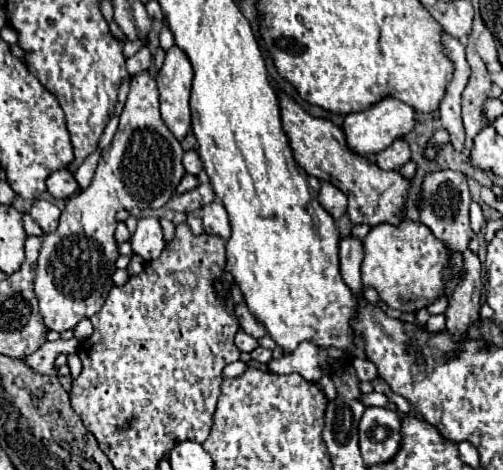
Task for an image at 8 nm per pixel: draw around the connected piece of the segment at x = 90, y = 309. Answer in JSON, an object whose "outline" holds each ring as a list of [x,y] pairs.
{"outline":[[[141,71],[131,79],[119,127],[109,147],[101,151],[91,185],[67,199],[57,231],[43,235],[35,273],[35,295],[47,329],[57,333],[75,329],[81,319],[87,319],[101,309],[113,287],[113,263],[119,257],[113,237],[117,227],[115,213],[121,209],[131,211],[165,205],[185,175],[185,167],[181,163],[183,153],[179,139],[169,133],[159,115],[155,79],[149,71]]]}

